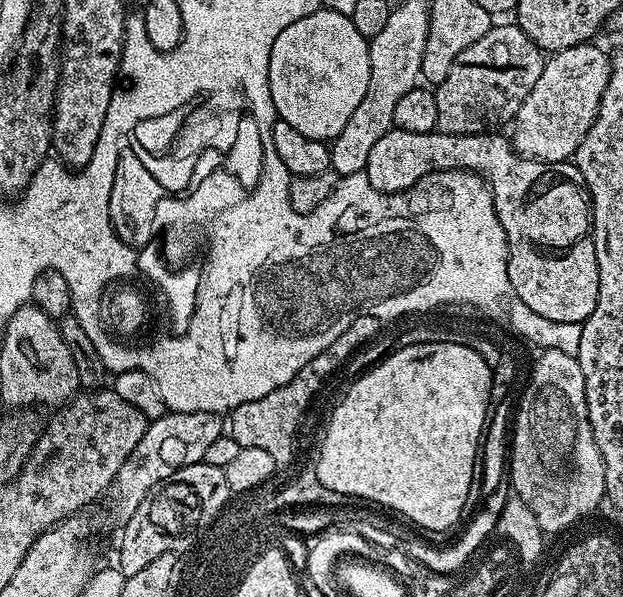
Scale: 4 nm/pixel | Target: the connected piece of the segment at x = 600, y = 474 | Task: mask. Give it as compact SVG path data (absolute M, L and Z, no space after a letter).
M549 348L539 354L541 356L532 368L532 377L524 388L520 409L517 407L514 412L514 427L510 432L511 487L516 494L527 497L537 515L541 515L543 528L560 528L577 513L584 512L584 509L596 503L604 483L604 463L590 430L582 366L574 356L564 354L557 348Z

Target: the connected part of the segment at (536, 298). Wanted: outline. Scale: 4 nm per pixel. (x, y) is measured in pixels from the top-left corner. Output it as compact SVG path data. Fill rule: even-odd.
M593 241L580 244L568 260L552 260L552 264L540 264L524 244L520 244L520 256L524 256L524 272L528 272L528 280L520 284L517 293L530 310L556 322L579 325L594 314L598 302L598 258L594 254Z

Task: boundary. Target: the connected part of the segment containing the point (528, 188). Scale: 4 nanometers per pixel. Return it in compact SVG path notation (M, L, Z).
M393 128L382 138L378 138L374 150L370 150L366 169L368 180L379 192L404 192L415 186L427 172L458 168L483 174L492 190L496 213L500 215L500 221L505 228L512 224L512 212L520 196L530 208L536 202L536 190L540 190L540 184L562 184L562 180L554 180L553 164L525 158L513 149L505 137L503 140L500 136L488 135L492 134L448 136L445 132L438 131L410 134L410 130Z

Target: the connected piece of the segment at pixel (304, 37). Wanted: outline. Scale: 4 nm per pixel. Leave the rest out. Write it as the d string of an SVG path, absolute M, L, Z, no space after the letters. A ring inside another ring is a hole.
M322 6L314 14L306 14L306 18L298 18L297 20L289 19L288 25L284 29L277 31L272 37L272 45L270 46L270 66L268 67L268 85L270 86L270 98L272 99L272 107L276 111L277 117L283 123L294 126L294 130L298 130L298 134L302 134L311 140L323 140L331 142L336 139L338 134L342 134L342 126L346 126L346 122L350 122L350 114L354 114L354 110L358 110L358 102L362 102L362 98L366 94L366 86L370 86L370 43L369 37L358 34L358 29L354 27L351 16L346 14L338 14L336 9Z

